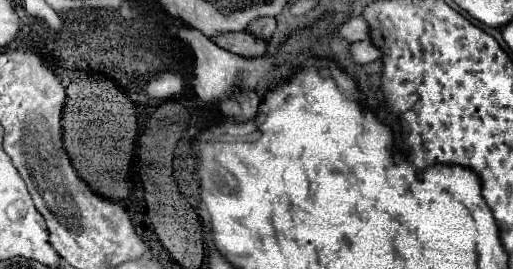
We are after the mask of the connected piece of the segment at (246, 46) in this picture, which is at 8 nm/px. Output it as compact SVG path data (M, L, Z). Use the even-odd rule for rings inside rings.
M239 32L239 34L223 34L219 38L211 38L215 40L215 44L219 44L221 48L229 50L229 52L235 52L239 56L247 56L247 58L253 58L253 56L263 56L267 52L267 46L269 46L269 40L263 40L263 38L255 38L253 34L249 32Z

